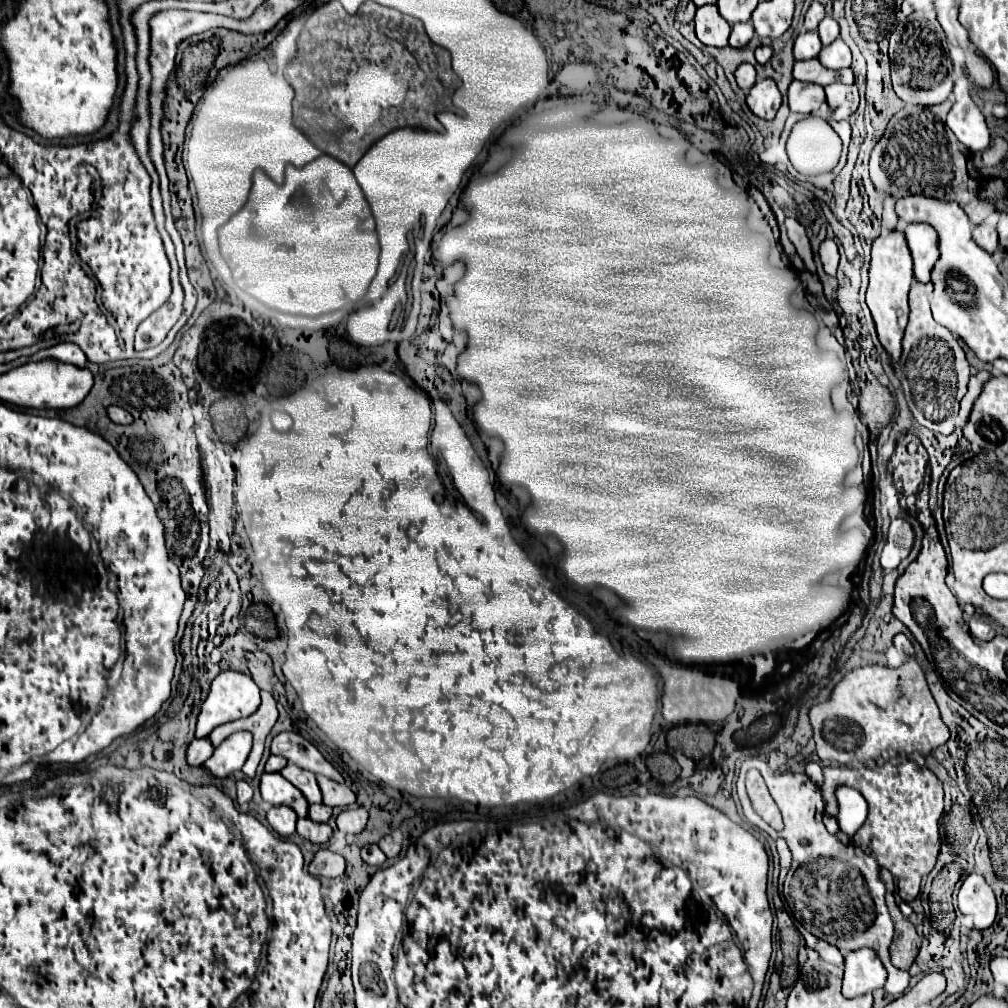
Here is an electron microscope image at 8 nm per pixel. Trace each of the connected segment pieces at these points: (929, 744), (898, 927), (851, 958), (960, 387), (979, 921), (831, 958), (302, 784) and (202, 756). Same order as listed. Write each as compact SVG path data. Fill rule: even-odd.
M913 658L899 668L855 668L835 686L831 700L813 706L809 716L819 758L843 766L849 766L853 760L875 760L883 750L903 750L907 754L917 750L927 756L951 736L939 716L939 708L925 682L925 674Z
M885 868L881 870L881 880L887 886L887 906L893 916L893 922L895 922L895 938L891 944L891 962L901 970L909 970L921 948L921 938L919 938L915 926L901 914L899 906L895 904L893 876Z
M871 948L853 950L845 956L845 978L843 978L845 998L857 998L867 992L873 992L875 988L881 988L885 980L887 970Z
M913 280L909 292L909 324L903 336L903 352L899 360L899 380L905 392L905 400L915 420L939 434L951 434L955 430L955 418L959 414L959 402L967 392L969 382L969 362L965 358L965 350L959 340L941 324L937 324L931 316L929 296L933 292L933 284Z
M969 874L959 890L959 910L969 914L977 930L987 930L997 914L997 902L991 886L979 876Z
M817 938L815 944L811 942L811 948L817 950L825 962L831 962L835 966L843 966L843 954L839 952L837 946L831 946L831 944L827 944L827 942L823 942L823 940Z
M287 764L281 774L295 786L303 792L303 796L307 798L309 804L315 804L315 802L321 802L321 792L319 792L319 786L317 786L317 780L315 780L315 774L309 772L309 770L303 770L295 764Z
M209 738L193 740L187 748L187 764L189 766L201 766L211 754L213 754L213 746L211 746Z

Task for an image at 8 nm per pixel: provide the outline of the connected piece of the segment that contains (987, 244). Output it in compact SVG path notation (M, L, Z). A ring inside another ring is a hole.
M987 220L987 222L981 222L981 224L973 226L973 240L975 240L983 250L987 250L989 254L993 254L995 248L999 246L995 224L993 224L991 220Z

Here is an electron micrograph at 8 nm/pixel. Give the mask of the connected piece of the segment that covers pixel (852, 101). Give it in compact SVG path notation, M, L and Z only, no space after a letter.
M829 84L825 86L825 96L827 104L831 108L831 118L835 120L845 120L849 118L859 104L859 94L857 86L847 86L847 84Z

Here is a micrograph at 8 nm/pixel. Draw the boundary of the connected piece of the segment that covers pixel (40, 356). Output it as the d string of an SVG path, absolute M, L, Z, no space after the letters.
M63 342L63 344L55 344L51 348L45 348L45 350L39 350L37 354L33 356L21 356L15 360L17 366L25 364L25 362L39 362L39 360L57 360L57 362L65 362L65 364L73 364L77 368L85 368L87 366L87 356L83 354L83 350L77 346L77 344L71 344L71 342Z

